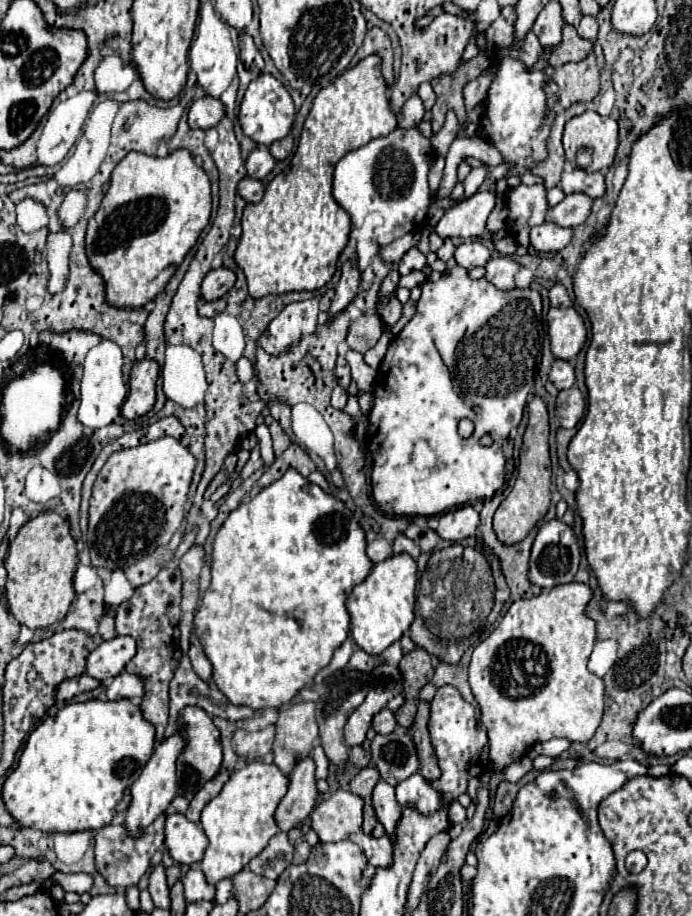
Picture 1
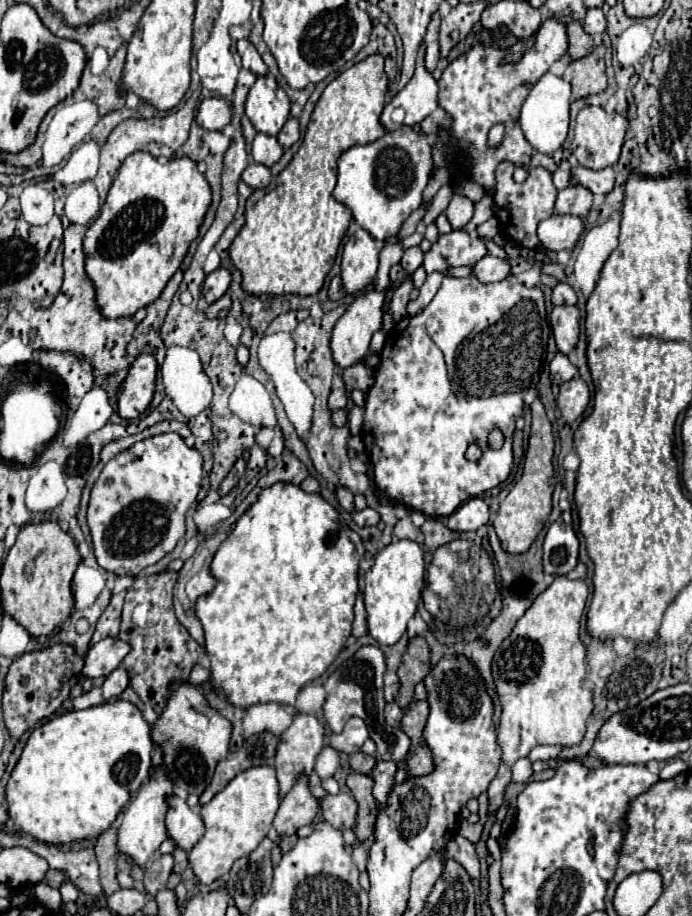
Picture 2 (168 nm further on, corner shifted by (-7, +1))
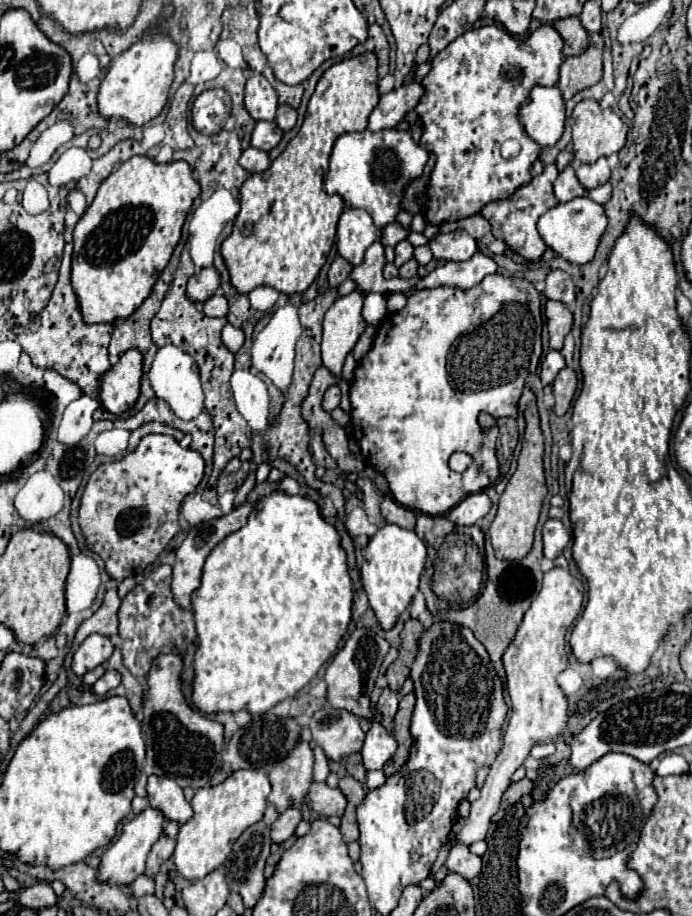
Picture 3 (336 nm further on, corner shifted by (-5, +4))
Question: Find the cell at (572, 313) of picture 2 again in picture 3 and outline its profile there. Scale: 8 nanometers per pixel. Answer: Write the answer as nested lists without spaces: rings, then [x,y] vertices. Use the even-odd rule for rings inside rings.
[[[547,300],[545,316],[547,316],[547,326],[549,326],[549,344],[553,350],[561,350],[563,338],[573,328],[573,314],[563,302]]]

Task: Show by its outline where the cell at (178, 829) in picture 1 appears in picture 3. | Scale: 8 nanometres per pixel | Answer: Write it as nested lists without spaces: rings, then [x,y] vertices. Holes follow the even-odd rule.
[[[149,776],[147,798],[153,808],[161,810],[167,820],[177,822],[179,826],[189,822],[193,816],[191,804],[183,798],[183,788],[179,788],[171,778]]]

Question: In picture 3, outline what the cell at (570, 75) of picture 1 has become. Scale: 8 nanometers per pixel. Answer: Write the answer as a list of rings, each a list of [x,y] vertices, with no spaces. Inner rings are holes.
[[[593,34],[585,54],[564,59],[557,86],[561,88],[565,101],[601,80],[603,76],[601,54],[603,54],[603,38],[601,34]]]

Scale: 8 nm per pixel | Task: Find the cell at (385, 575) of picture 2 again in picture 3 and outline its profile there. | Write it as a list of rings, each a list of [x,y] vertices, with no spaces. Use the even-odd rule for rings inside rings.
[[[385,524],[383,528],[377,530],[373,538],[369,538],[369,544],[361,552],[361,556],[363,556],[361,578],[371,610],[375,612],[379,628],[391,630],[417,592],[419,576],[425,568],[427,546],[413,530],[399,528],[397,524]]]

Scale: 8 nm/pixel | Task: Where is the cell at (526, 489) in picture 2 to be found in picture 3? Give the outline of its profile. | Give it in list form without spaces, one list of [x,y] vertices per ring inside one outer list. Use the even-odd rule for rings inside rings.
[[[523,390],[523,396],[519,400],[519,410],[525,414],[525,436],[523,436],[523,448],[517,460],[517,470],[511,476],[505,492],[499,498],[499,508],[497,508],[497,516],[491,522],[489,528],[489,536],[491,536],[491,544],[495,548],[497,558],[509,558],[509,560],[517,560],[523,558],[533,544],[533,532],[535,526],[539,522],[539,514],[541,514],[541,506],[543,506],[543,498],[547,494],[547,484],[545,484],[545,470],[543,470],[543,432],[539,426],[539,412],[537,412],[537,402],[535,402],[535,394],[531,390]]]

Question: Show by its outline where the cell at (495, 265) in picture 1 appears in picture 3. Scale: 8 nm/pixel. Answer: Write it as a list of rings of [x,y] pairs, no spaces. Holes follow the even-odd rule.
[[[477,252],[473,258],[465,262],[447,262],[431,270],[417,288],[437,288],[437,286],[457,286],[457,288],[473,288],[485,276],[495,274],[497,264],[491,256]]]

